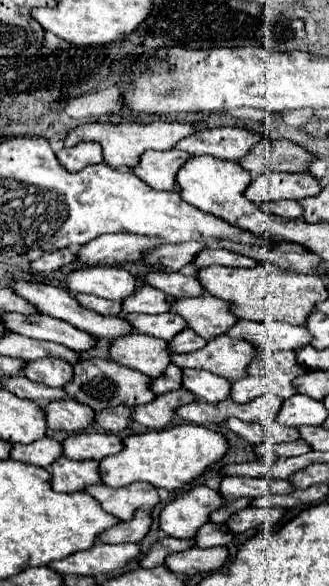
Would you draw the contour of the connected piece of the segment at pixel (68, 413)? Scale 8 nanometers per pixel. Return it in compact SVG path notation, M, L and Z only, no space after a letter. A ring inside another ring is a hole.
M74 399L48 403L44 407L44 411L46 411L48 427L58 429L58 431L66 431L68 435L80 433L94 423L94 411L90 407L76 403Z

